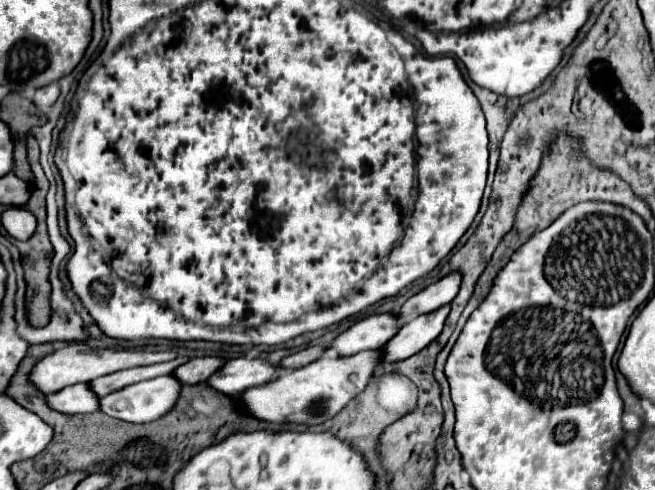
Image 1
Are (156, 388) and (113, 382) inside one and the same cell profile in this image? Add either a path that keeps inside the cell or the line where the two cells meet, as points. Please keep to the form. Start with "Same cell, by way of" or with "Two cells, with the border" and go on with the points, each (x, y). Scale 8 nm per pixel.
Two cells, with the border (100, 400), (129, 385), (172, 374)

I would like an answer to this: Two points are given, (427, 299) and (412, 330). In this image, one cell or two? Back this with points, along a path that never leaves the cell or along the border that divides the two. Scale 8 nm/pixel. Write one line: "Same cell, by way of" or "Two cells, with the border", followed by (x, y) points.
Two cells, with the border (401, 323), (407, 322), (412, 317), (431, 314), (431, 311), (439, 310), (441, 307), (450, 304)

